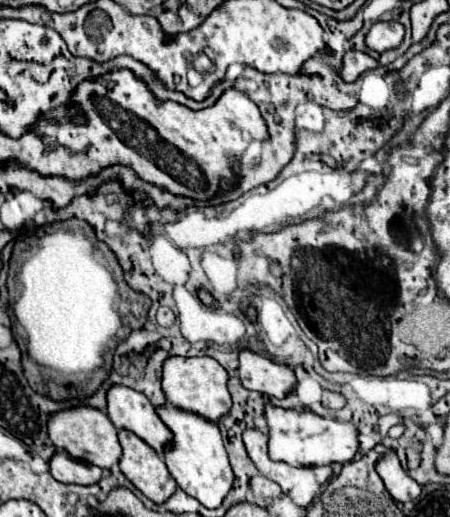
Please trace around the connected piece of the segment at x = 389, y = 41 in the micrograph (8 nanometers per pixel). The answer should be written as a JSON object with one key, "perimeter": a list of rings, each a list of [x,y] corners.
{"perimeter":[[[375,22],[365,34],[365,44],[371,50],[385,52],[389,48],[397,48],[403,40],[405,28],[399,22]]]}

